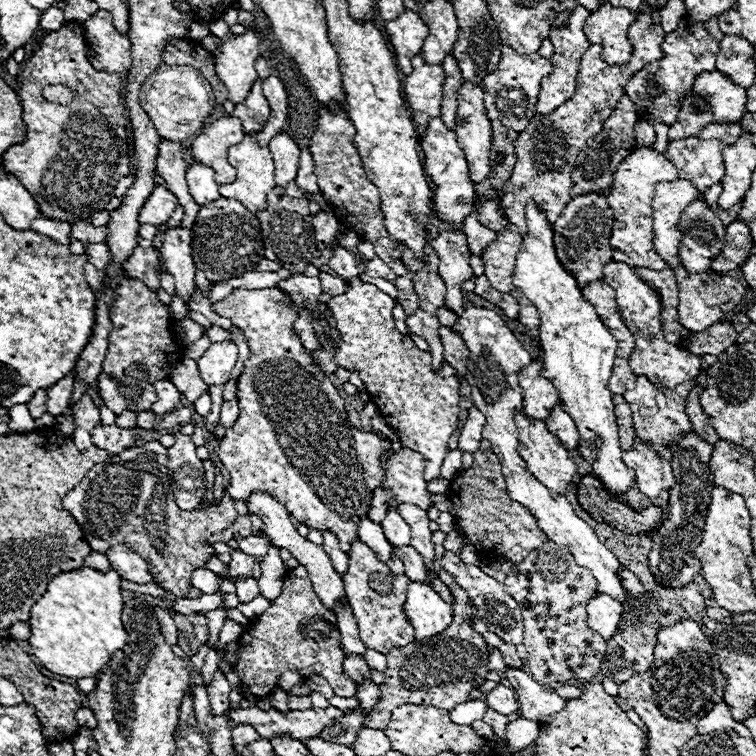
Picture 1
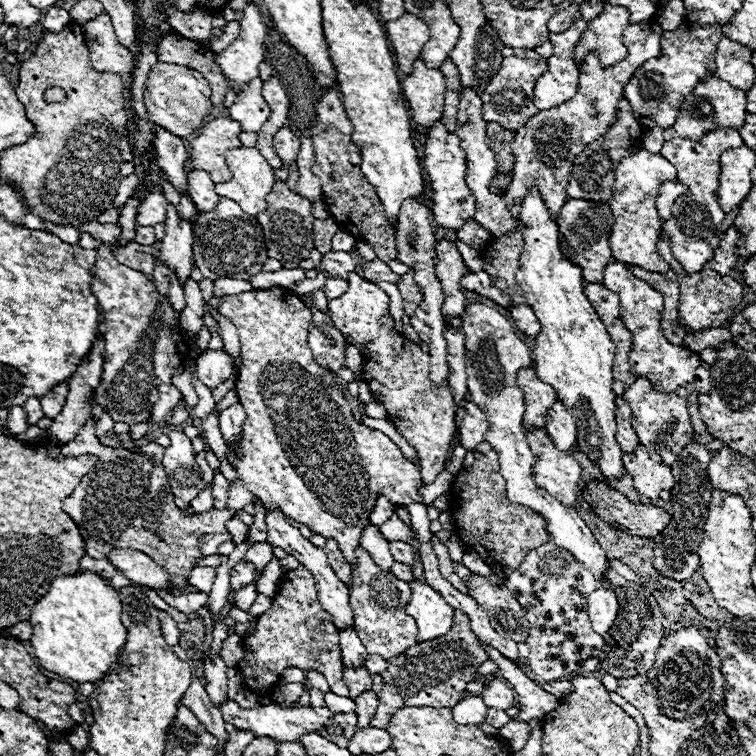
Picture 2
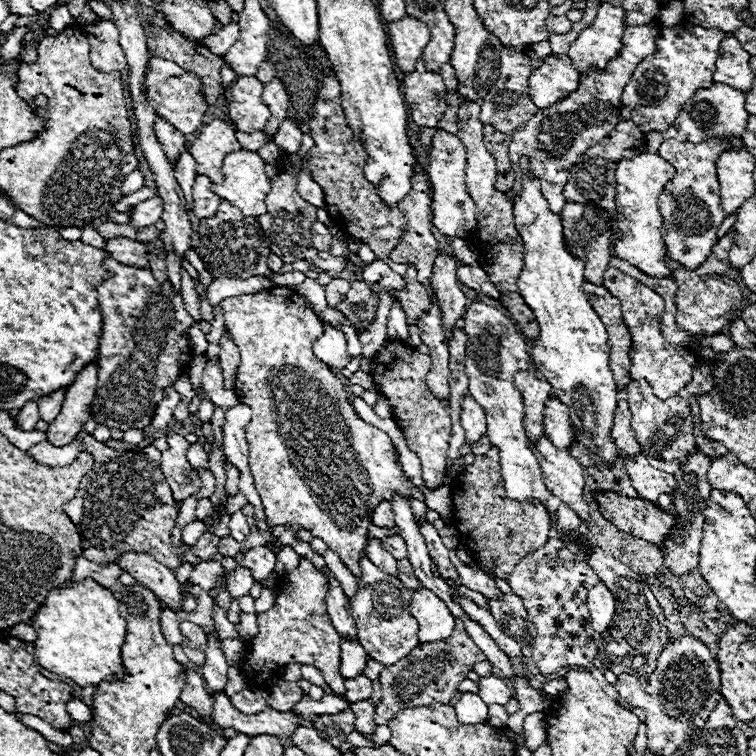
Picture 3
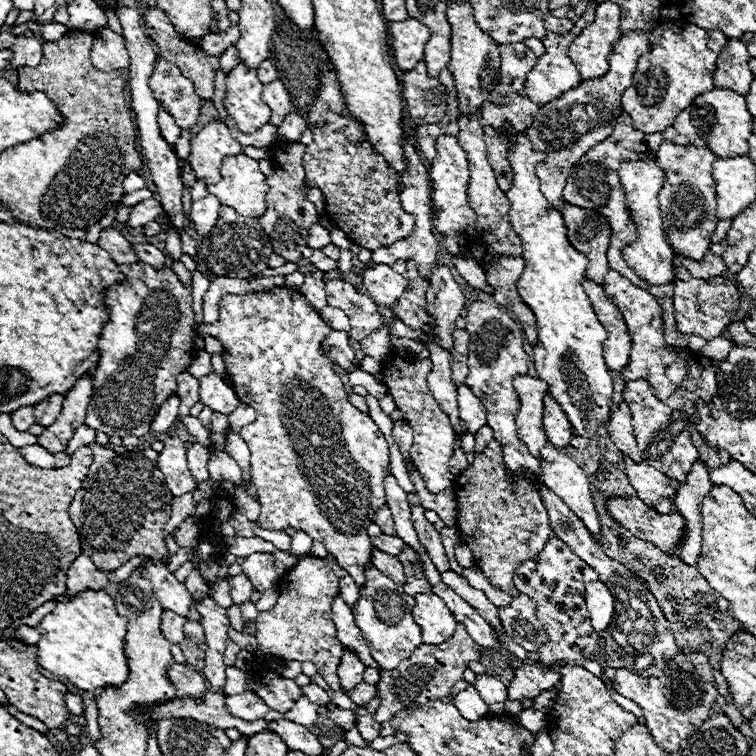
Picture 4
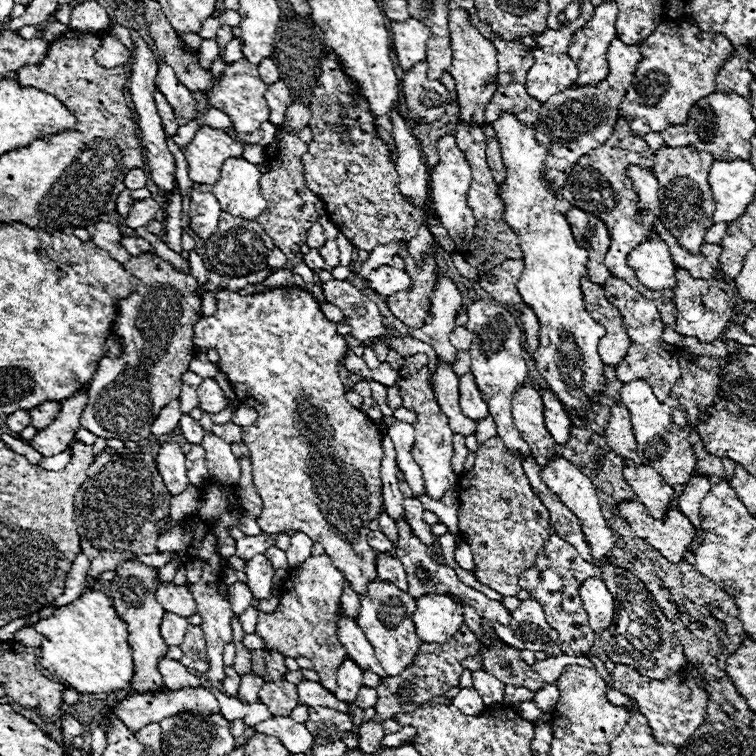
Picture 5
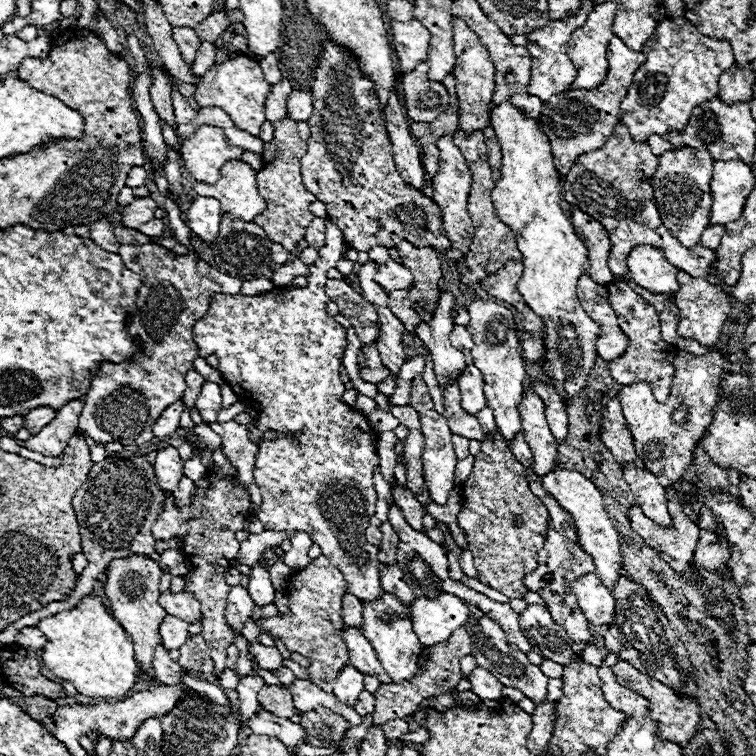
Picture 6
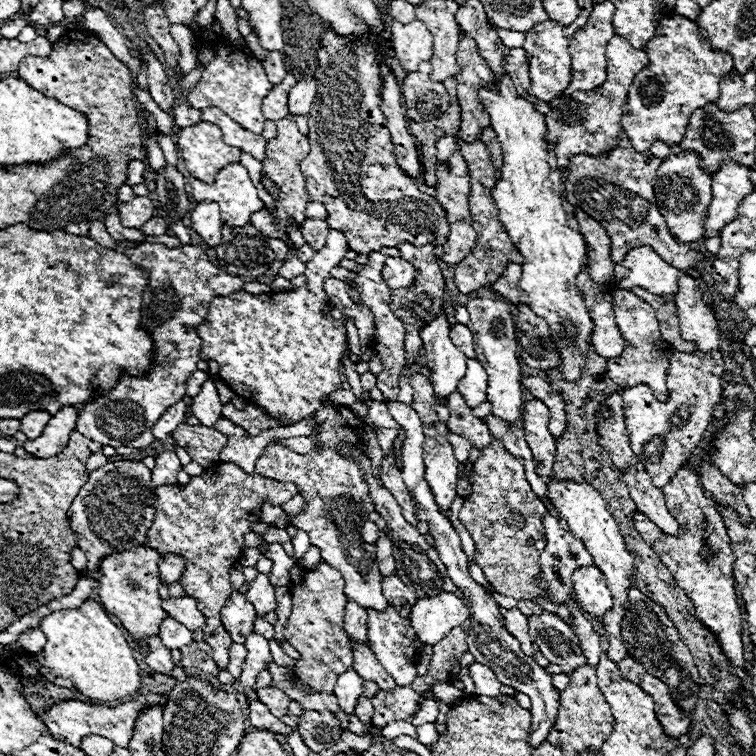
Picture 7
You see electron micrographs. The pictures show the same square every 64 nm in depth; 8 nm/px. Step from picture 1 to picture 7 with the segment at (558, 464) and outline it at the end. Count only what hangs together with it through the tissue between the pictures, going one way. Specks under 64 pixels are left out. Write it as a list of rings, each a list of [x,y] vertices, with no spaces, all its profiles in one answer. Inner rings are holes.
[[[550,480],[548,482],[548,498],[552,498],[552,504],[556,506],[556,512],[568,520],[568,526],[576,538],[580,538],[586,546],[586,550],[592,554],[592,560],[596,568],[604,574],[608,588],[612,590],[612,596],[616,600],[616,606],[608,610],[604,616],[604,628],[608,632],[608,658],[612,662],[620,662],[620,658],[628,656],[628,650],[624,642],[620,640],[620,622],[624,616],[624,602],[626,602],[626,588],[632,586],[630,578],[634,576],[632,570],[632,556],[626,552],[624,538],[618,530],[618,524],[614,522],[612,514],[608,512],[604,498],[600,496],[598,490],[594,490],[586,482],[574,482],[574,480]]]

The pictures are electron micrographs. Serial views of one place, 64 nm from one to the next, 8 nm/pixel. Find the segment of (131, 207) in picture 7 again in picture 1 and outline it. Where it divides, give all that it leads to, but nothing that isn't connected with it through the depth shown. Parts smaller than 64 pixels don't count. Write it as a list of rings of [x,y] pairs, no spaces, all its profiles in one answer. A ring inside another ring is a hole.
[[[158,184],[154,188],[154,192],[150,194],[150,198],[144,202],[144,206],[138,214],[138,222],[160,226],[160,224],[168,222],[170,214],[176,210],[176,206],[178,206],[176,196],[166,186]]]

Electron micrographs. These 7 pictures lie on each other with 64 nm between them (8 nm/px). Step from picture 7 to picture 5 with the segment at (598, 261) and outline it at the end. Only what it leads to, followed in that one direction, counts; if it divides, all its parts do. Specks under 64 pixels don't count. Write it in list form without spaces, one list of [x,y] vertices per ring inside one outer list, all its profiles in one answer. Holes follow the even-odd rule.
[[[574,206],[564,216],[572,226],[572,236],[576,238],[576,242],[590,252],[588,278],[602,286],[610,276],[608,268],[604,266],[604,254],[608,252],[610,246],[610,234],[606,224],[600,222],[600,218],[592,216],[590,212],[584,212]]]

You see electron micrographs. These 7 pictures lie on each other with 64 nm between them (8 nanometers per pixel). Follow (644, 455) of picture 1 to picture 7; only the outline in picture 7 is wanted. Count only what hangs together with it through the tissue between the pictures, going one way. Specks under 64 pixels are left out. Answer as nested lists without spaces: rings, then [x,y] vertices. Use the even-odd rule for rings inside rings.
[[[630,466],[624,470],[624,482],[638,512],[648,516],[662,532],[676,534],[678,522],[670,516],[664,494],[658,486],[652,484],[650,474],[646,470],[636,470],[634,466]]]

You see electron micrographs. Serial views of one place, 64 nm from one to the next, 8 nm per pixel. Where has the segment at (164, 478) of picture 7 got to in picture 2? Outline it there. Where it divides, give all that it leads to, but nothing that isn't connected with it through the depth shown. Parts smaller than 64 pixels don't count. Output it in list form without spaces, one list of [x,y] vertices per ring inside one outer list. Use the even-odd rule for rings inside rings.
[[[172,432],[168,436],[172,444],[166,448],[162,464],[176,498],[176,506],[184,510],[204,490],[206,484],[202,480],[200,466],[196,464],[190,438],[184,432]]]

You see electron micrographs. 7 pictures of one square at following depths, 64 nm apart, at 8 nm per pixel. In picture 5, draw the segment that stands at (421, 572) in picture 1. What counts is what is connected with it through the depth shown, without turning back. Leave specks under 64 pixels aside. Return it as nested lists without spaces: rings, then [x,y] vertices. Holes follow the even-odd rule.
[[[380,530],[378,532],[370,532],[368,534],[368,540],[372,542],[372,546],[374,546],[374,550],[376,552],[388,552],[388,550],[392,550],[392,540],[388,540]]]

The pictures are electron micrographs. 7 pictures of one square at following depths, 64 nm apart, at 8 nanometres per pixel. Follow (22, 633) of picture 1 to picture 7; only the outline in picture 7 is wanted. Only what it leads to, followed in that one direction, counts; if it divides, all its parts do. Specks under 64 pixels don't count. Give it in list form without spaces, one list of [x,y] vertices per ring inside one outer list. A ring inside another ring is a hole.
[[[32,628],[32,630],[26,630],[24,634],[20,634],[18,644],[22,644],[32,654],[40,654],[46,644],[46,636],[38,628]]]

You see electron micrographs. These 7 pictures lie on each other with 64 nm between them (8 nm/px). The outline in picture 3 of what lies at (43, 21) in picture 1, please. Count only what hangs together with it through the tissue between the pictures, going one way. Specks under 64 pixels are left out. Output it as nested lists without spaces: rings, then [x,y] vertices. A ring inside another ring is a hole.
[[[58,6],[58,8],[54,8],[54,10],[50,12],[48,28],[60,32],[62,28],[66,28],[66,26],[70,26],[70,24],[72,24],[72,14],[68,12],[66,6]]]

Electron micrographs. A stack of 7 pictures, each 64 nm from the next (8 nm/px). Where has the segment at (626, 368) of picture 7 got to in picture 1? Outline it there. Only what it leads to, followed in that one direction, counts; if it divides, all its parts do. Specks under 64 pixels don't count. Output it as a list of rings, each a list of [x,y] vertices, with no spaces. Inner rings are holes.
[[[608,262],[604,266],[604,280],[614,288],[616,302],[620,306],[620,314],[632,336],[636,338],[636,346],[630,354],[630,366],[638,376],[646,376],[650,382],[664,384],[668,388],[682,384],[684,380],[694,380],[700,372],[700,356],[680,350],[678,346],[670,344],[662,334],[660,322],[660,304],[656,292],[644,284],[632,266],[624,262]]]

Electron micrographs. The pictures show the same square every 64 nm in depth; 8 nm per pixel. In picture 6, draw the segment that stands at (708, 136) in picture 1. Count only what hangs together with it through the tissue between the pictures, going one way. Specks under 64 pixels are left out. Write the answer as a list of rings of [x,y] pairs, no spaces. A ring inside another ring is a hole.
[[[684,146],[676,150],[668,150],[658,156],[658,168],[652,180],[656,206],[664,226],[684,244],[692,248],[700,242],[702,230],[708,226],[710,210],[712,210],[712,194],[710,194],[710,174],[712,174],[712,156],[708,152],[700,152],[696,148]]]

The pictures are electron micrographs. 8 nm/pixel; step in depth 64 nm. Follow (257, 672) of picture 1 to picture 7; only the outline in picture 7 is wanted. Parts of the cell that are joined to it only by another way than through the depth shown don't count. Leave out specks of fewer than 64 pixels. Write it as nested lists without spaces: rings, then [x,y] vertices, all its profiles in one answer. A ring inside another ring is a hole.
[[[320,562],[314,570],[304,574],[300,584],[290,586],[292,596],[292,614],[284,626],[284,640],[292,644],[300,654],[302,662],[296,662],[296,678],[318,690],[332,694],[336,678],[344,674],[344,670],[352,668],[352,650],[348,634],[344,632],[344,578],[342,574],[326,562]]]

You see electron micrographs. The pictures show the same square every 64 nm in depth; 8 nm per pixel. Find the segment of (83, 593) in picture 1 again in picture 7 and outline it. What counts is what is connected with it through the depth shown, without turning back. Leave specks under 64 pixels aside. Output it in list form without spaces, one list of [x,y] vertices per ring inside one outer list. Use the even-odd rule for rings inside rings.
[[[86,600],[76,610],[60,610],[42,618],[40,630],[46,634],[48,642],[42,650],[44,666],[56,676],[74,682],[76,690],[94,700],[124,700],[138,692],[140,688],[140,668],[132,656],[132,648],[102,604],[96,600]]]

